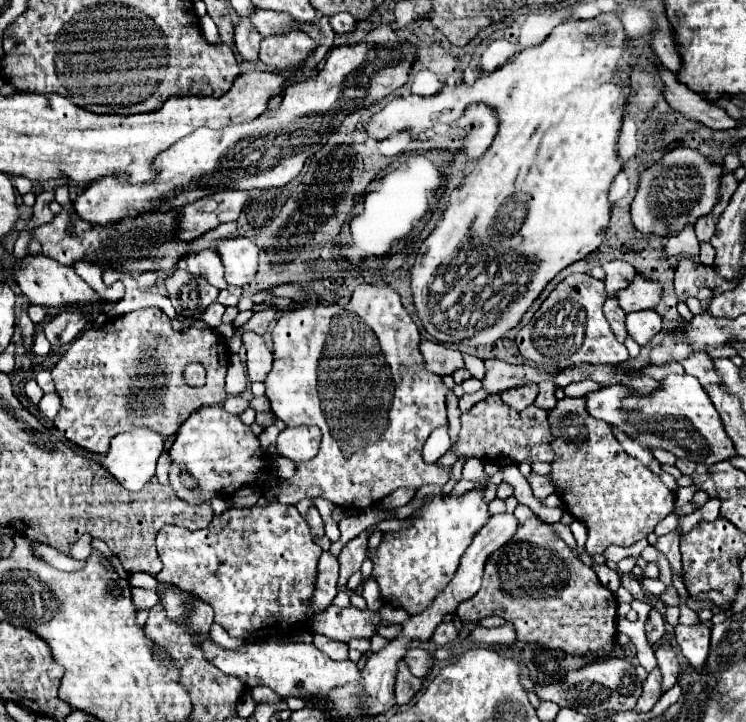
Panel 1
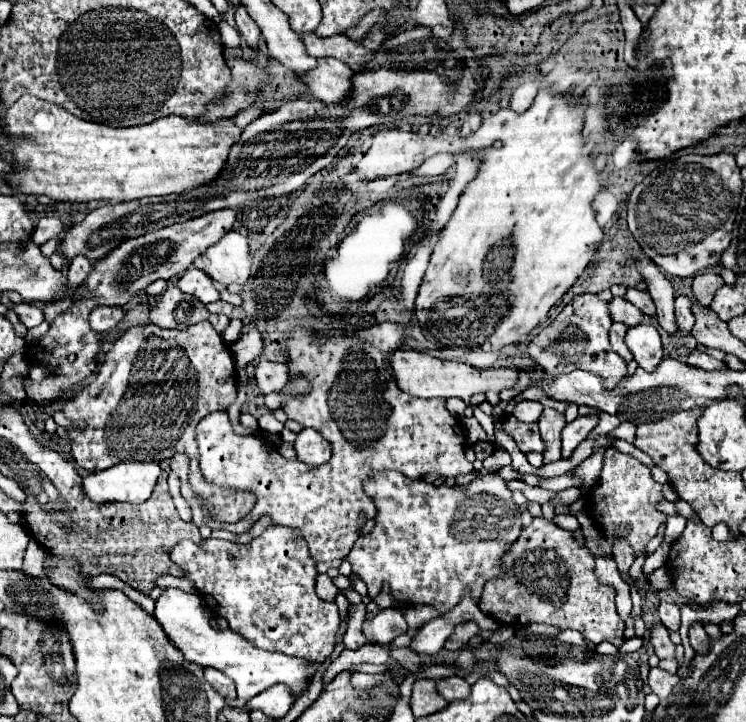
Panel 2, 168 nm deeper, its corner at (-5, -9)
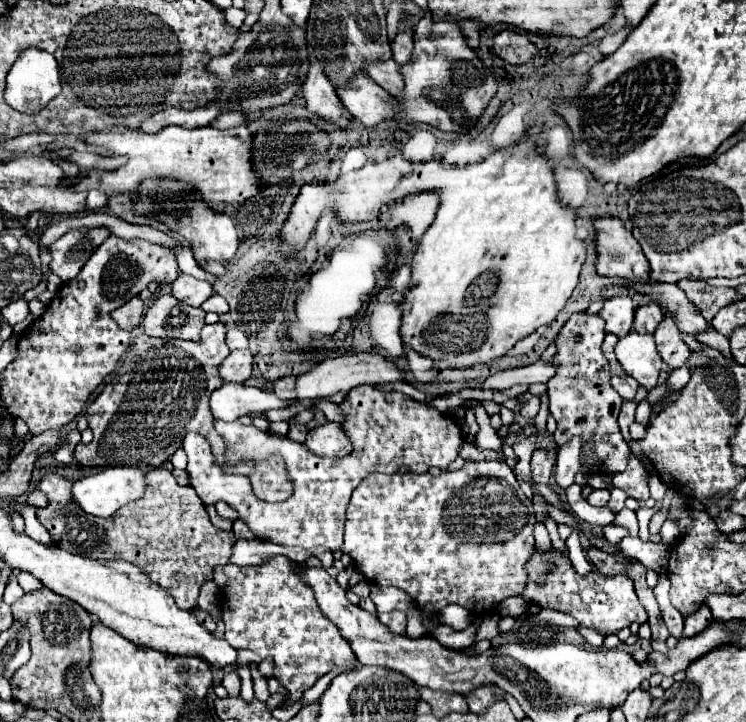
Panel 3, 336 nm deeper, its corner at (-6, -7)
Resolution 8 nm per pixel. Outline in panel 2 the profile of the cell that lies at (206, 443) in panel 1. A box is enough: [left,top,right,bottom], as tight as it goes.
[171,322,473,562]

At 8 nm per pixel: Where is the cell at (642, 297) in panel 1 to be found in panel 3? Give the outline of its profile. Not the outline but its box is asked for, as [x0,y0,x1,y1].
[600,296,634,338]

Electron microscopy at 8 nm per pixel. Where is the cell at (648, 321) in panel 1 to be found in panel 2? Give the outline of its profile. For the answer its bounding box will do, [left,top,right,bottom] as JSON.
[625,322,663,372]

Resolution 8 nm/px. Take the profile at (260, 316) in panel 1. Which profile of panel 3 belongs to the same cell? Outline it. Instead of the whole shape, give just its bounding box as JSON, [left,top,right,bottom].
[220,350,252,382]

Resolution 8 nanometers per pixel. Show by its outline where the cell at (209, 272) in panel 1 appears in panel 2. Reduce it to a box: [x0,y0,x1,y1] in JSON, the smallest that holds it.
[177,266,219,304]

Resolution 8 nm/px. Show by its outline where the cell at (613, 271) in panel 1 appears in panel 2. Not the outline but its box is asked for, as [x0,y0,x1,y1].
[625,288,655,318]

